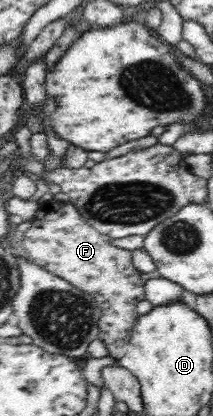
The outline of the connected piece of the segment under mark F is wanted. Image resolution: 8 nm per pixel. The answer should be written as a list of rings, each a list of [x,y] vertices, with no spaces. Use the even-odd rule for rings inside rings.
[[[55,199],[42,203],[32,223],[21,240],[26,259],[91,295],[102,311],[98,338],[106,344],[108,356],[116,360],[125,356],[139,315],[135,304],[146,299],[146,282],[133,265],[132,251],[113,246],[112,239],[90,226],[73,203]]]

